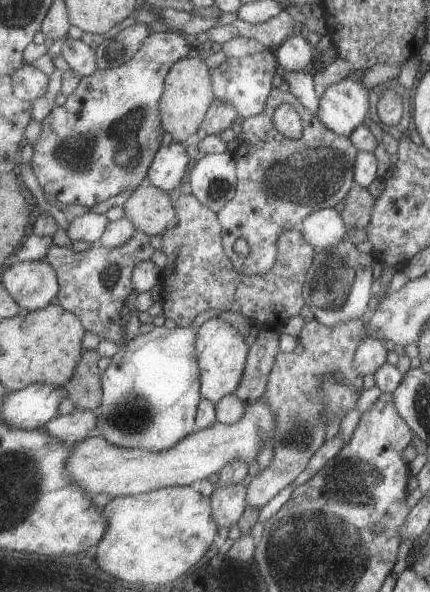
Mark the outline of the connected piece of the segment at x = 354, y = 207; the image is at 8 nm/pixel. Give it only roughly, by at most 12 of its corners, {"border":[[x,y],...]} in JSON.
{"border":[[354,184],[341,212],[345,226],[370,222],[375,198]]}

